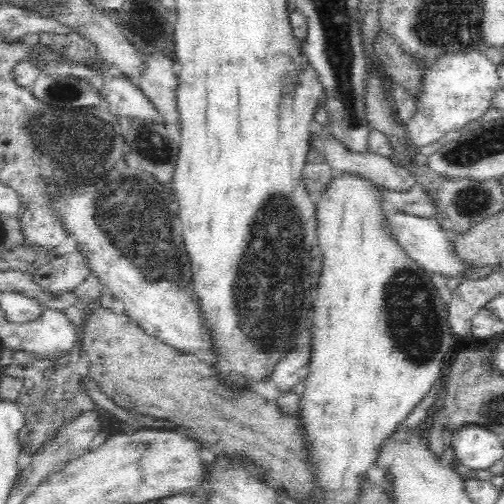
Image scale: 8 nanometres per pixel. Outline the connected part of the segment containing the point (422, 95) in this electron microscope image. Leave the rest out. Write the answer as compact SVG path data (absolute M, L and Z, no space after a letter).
M466 50L466 52L454 52L454 54L444 54L430 61L428 65L423 65L422 72L422 90L416 94L416 112L414 116L406 123L405 130L408 130L408 136L412 141L412 146L422 148L422 146L437 146L437 141L452 132L460 131L461 128L468 125L472 120L478 120L491 108L491 100L494 93L500 89L500 76L496 71L497 65L494 64L485 52L477 50Z

